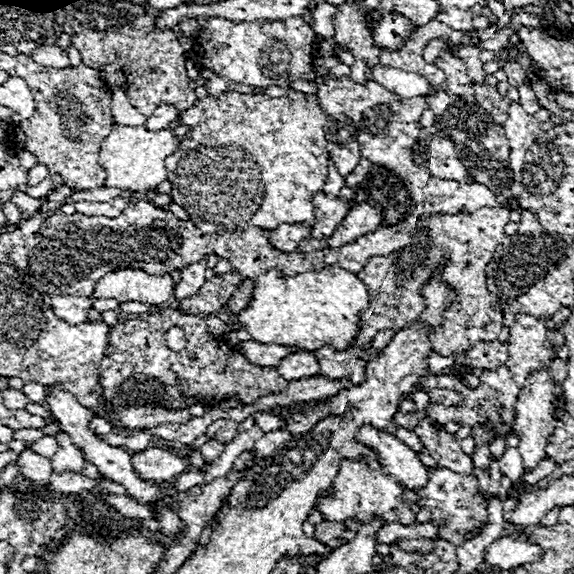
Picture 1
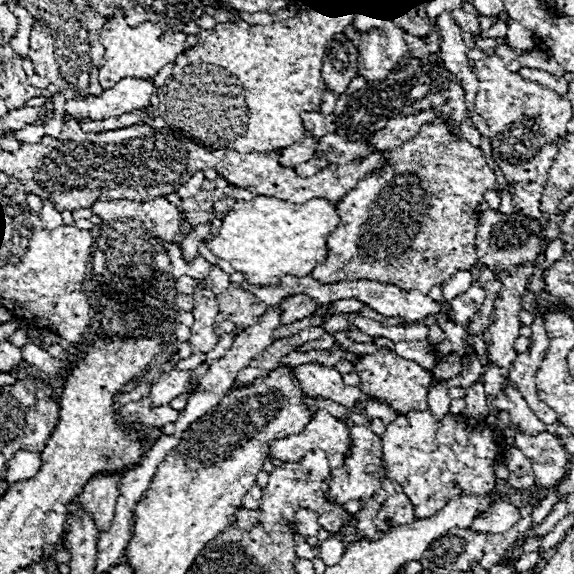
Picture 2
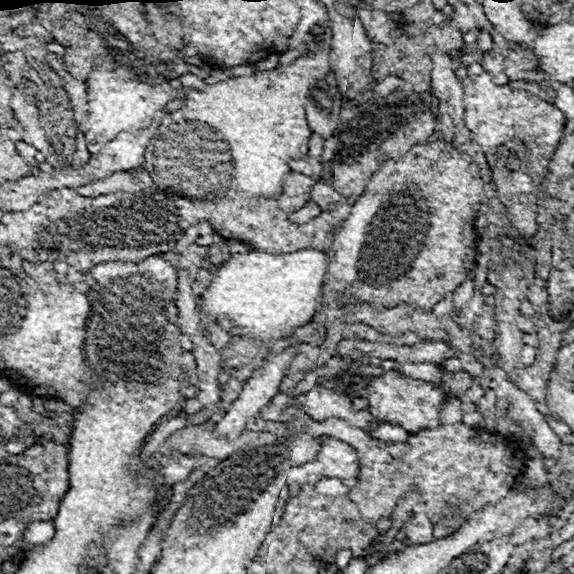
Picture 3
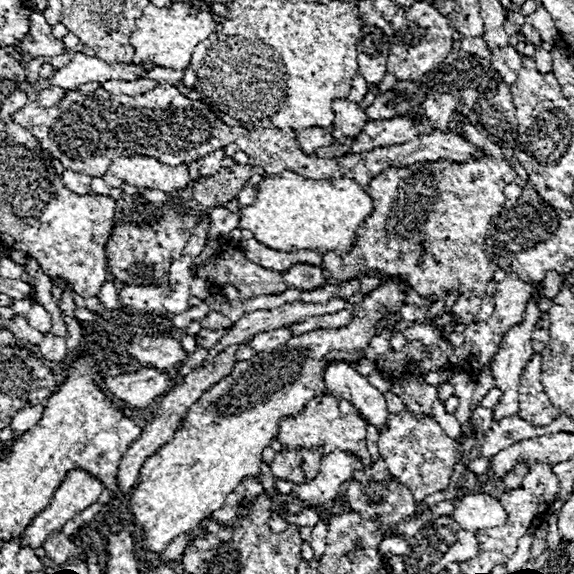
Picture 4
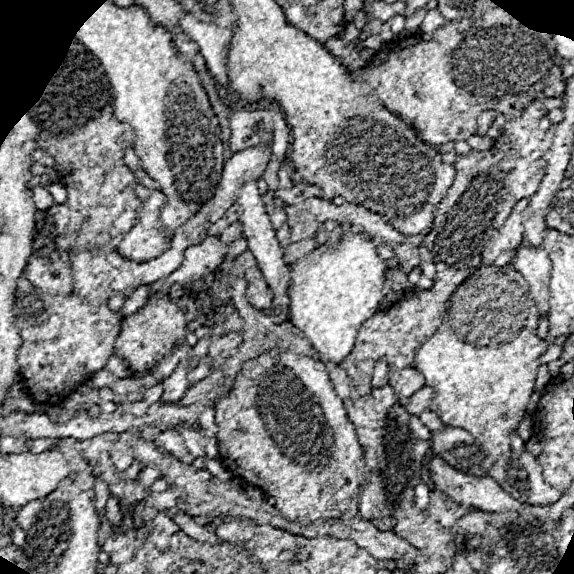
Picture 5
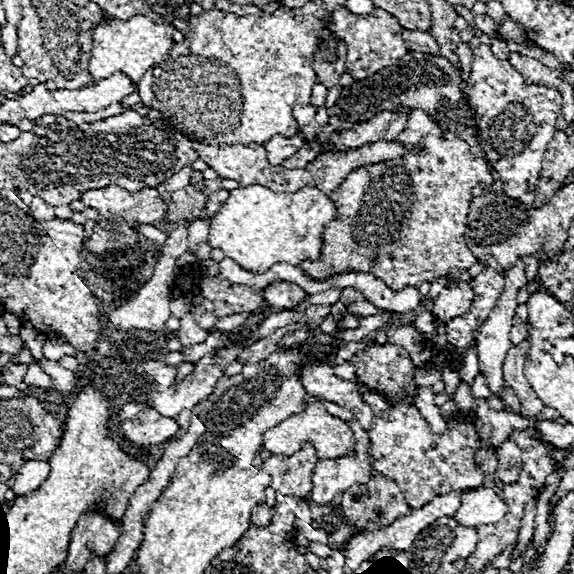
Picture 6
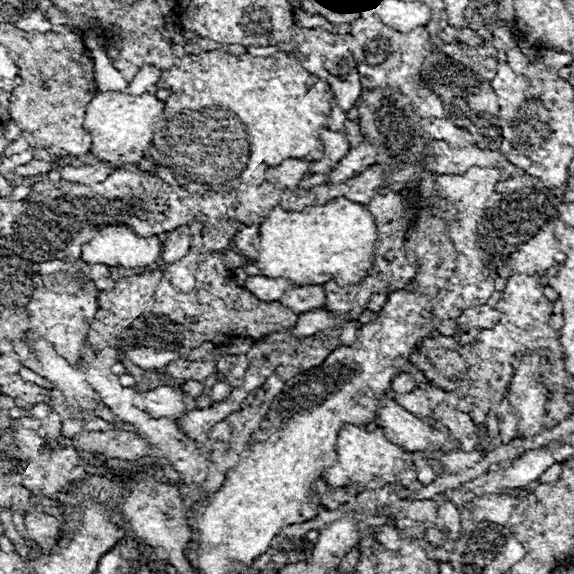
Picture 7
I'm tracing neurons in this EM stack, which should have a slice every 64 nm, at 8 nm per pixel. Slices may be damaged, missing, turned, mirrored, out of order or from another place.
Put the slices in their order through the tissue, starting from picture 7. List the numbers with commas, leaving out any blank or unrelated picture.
7, 1, 4, 6, 2, 3, 5

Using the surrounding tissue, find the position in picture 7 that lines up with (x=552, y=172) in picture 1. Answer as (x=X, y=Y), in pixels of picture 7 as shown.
(x=541, y=128)

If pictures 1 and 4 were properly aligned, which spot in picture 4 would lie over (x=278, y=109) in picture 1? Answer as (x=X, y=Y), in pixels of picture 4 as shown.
(x=312, y=13)

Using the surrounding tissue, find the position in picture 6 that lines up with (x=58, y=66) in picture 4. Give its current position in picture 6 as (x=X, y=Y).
(x=16, y=100)

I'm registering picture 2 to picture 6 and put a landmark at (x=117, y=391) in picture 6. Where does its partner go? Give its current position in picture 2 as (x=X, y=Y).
(x=108, y=381)

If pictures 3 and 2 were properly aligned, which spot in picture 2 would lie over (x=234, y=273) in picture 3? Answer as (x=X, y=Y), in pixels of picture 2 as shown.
(x=238, y=219)

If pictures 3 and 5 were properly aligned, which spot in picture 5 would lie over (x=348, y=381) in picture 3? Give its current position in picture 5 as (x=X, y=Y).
(x=201, y=298)

